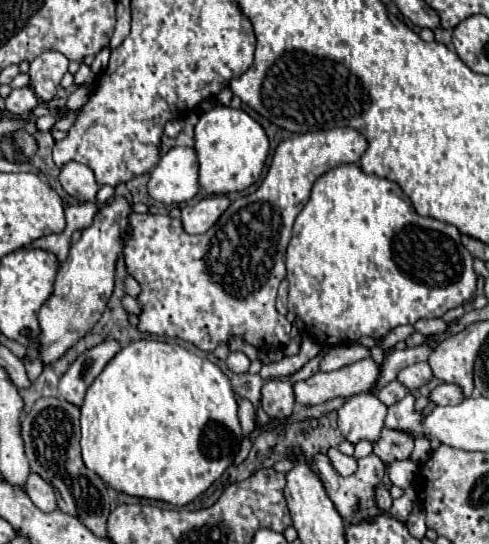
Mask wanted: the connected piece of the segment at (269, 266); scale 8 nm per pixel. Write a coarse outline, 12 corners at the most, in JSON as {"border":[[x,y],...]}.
{"border":[[354,128],[280,142],[200,236],[132,214],[138,330],[212,352],[284,348],[274,304],[316,178]]}

